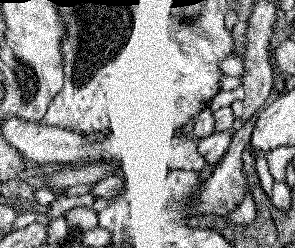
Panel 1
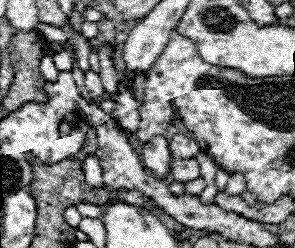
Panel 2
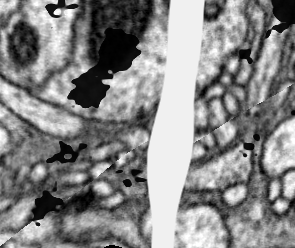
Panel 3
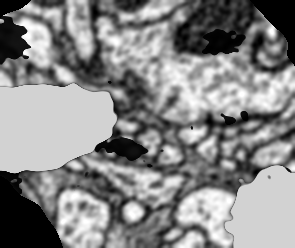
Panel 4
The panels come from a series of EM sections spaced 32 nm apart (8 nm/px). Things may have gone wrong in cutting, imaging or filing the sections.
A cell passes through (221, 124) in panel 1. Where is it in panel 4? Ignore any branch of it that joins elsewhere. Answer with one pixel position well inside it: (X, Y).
(209, 150)

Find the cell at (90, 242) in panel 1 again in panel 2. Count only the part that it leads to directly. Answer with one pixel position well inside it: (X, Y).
(48, 70)

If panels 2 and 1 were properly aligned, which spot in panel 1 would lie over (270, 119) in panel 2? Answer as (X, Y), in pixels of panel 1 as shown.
(120, 42)

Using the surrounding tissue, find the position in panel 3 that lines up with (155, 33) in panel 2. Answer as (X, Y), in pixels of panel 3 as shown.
(44, 113)

